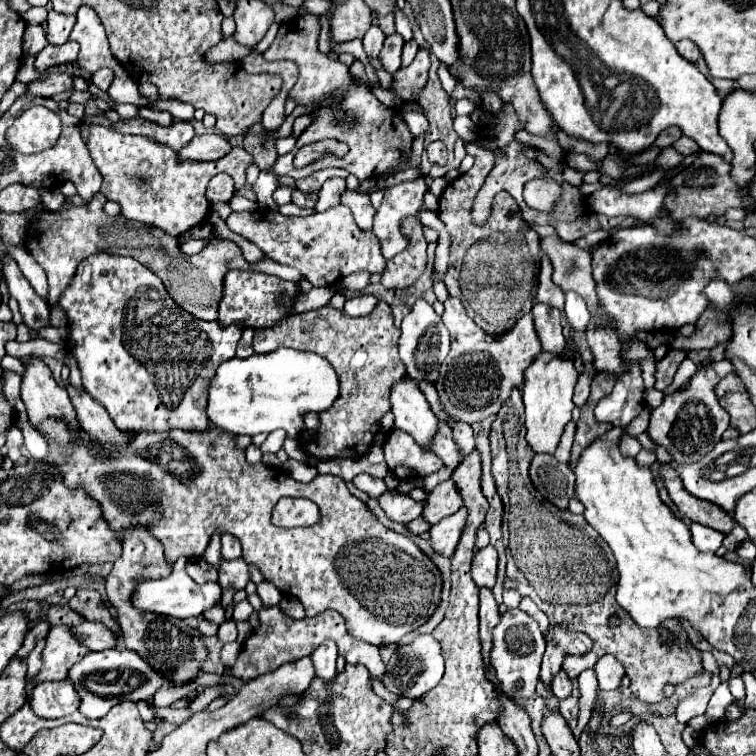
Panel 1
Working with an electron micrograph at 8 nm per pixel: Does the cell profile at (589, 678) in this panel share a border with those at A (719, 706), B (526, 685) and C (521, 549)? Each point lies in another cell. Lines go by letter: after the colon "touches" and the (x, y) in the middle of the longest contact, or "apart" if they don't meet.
A: apart
B: apart
C: touches (583, 671)

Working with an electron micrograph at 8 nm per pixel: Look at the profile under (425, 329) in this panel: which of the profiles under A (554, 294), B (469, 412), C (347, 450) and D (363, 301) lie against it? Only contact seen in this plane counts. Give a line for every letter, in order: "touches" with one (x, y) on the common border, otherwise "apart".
A: apart
B: touches (447, 353)
C: touches (398, 352)
D: apart

